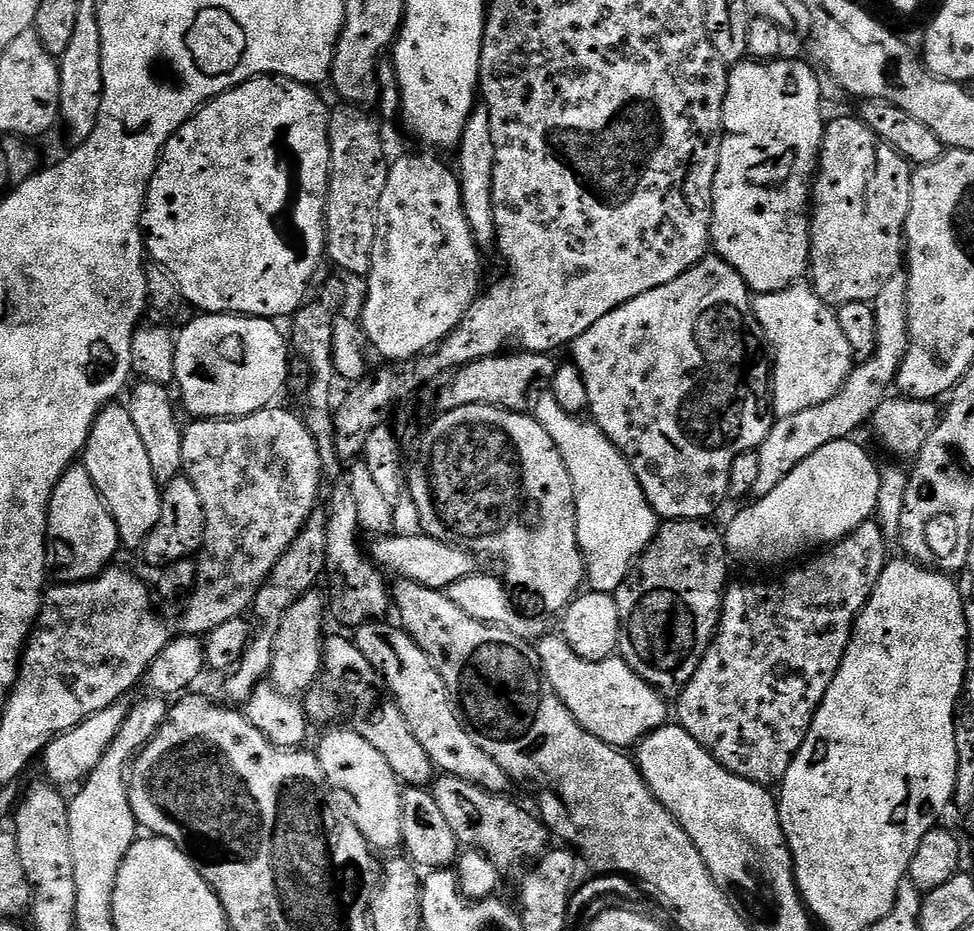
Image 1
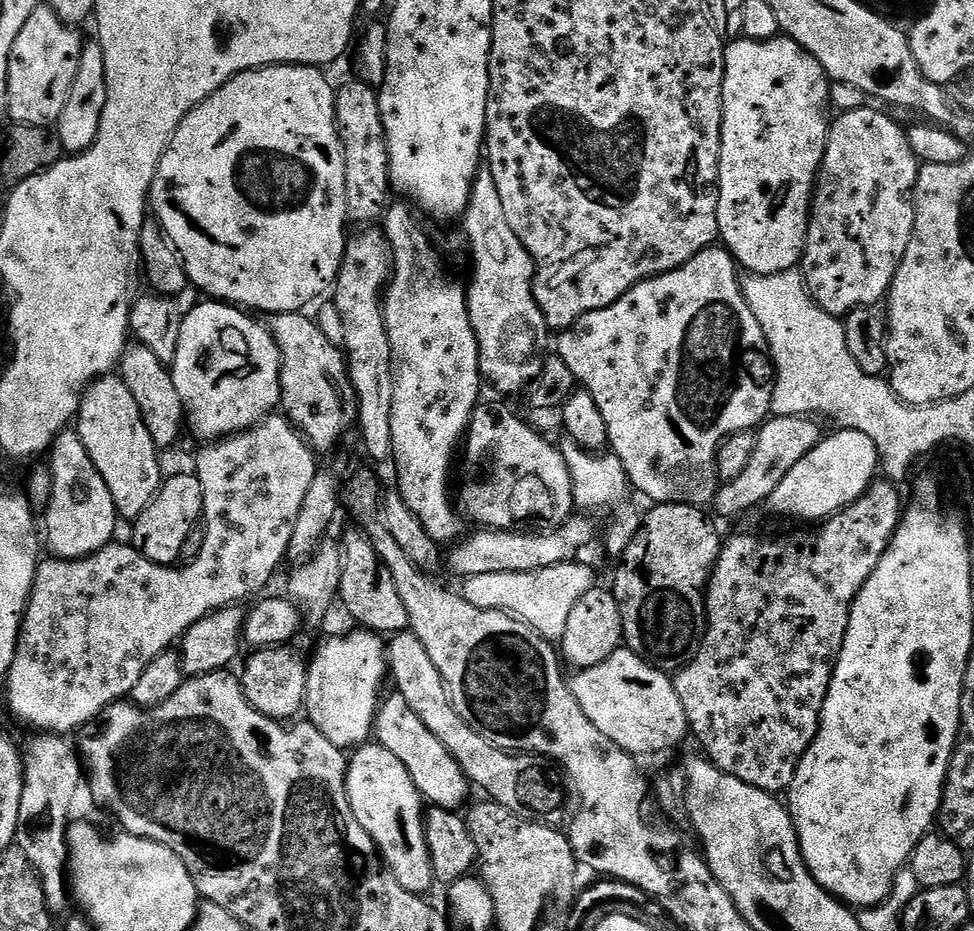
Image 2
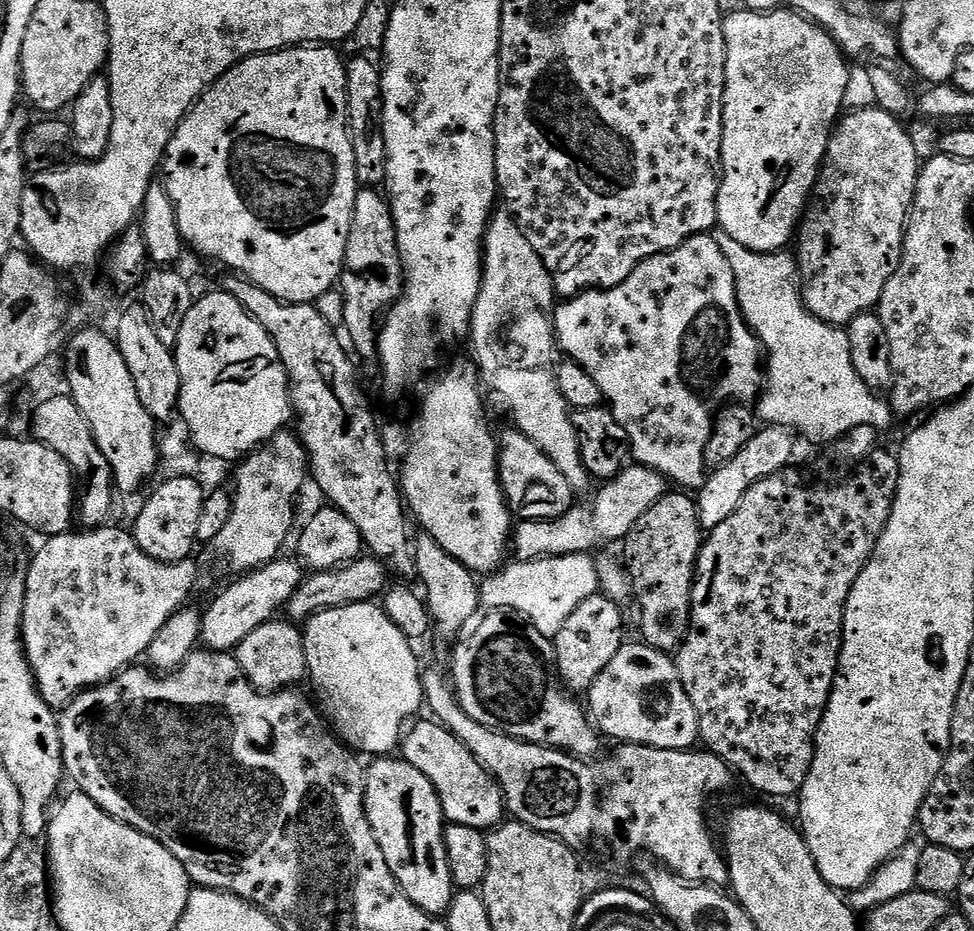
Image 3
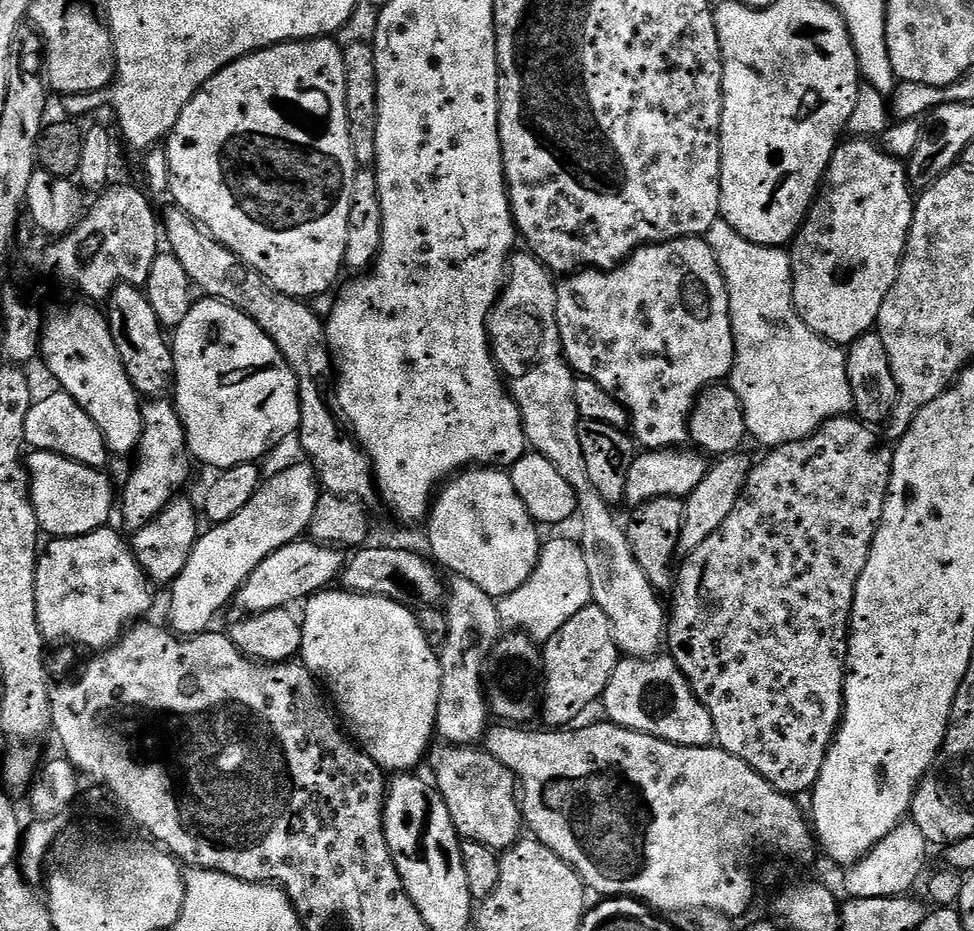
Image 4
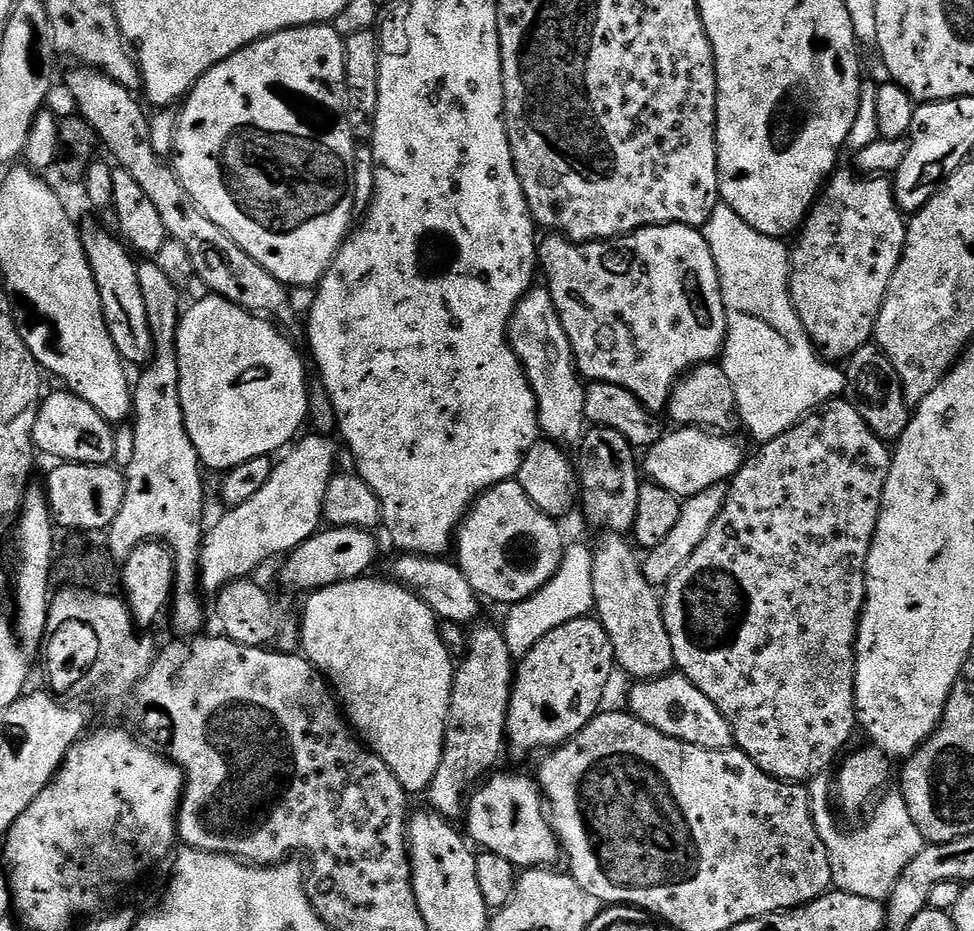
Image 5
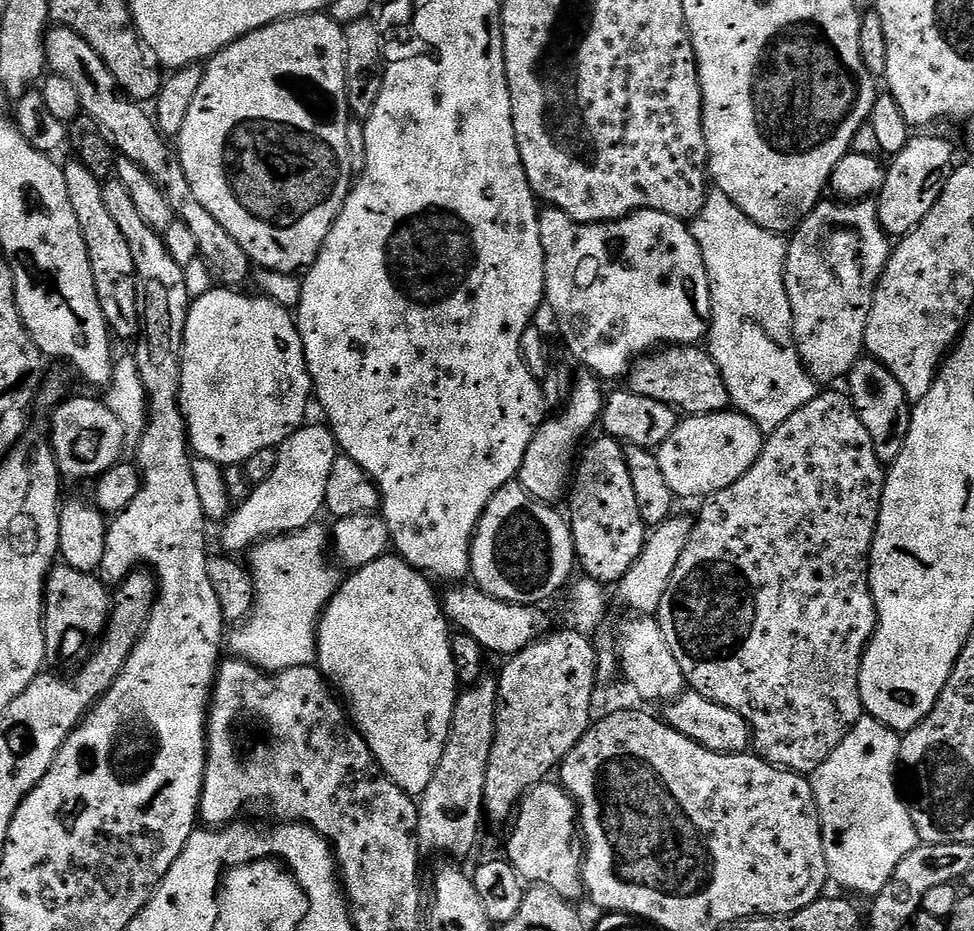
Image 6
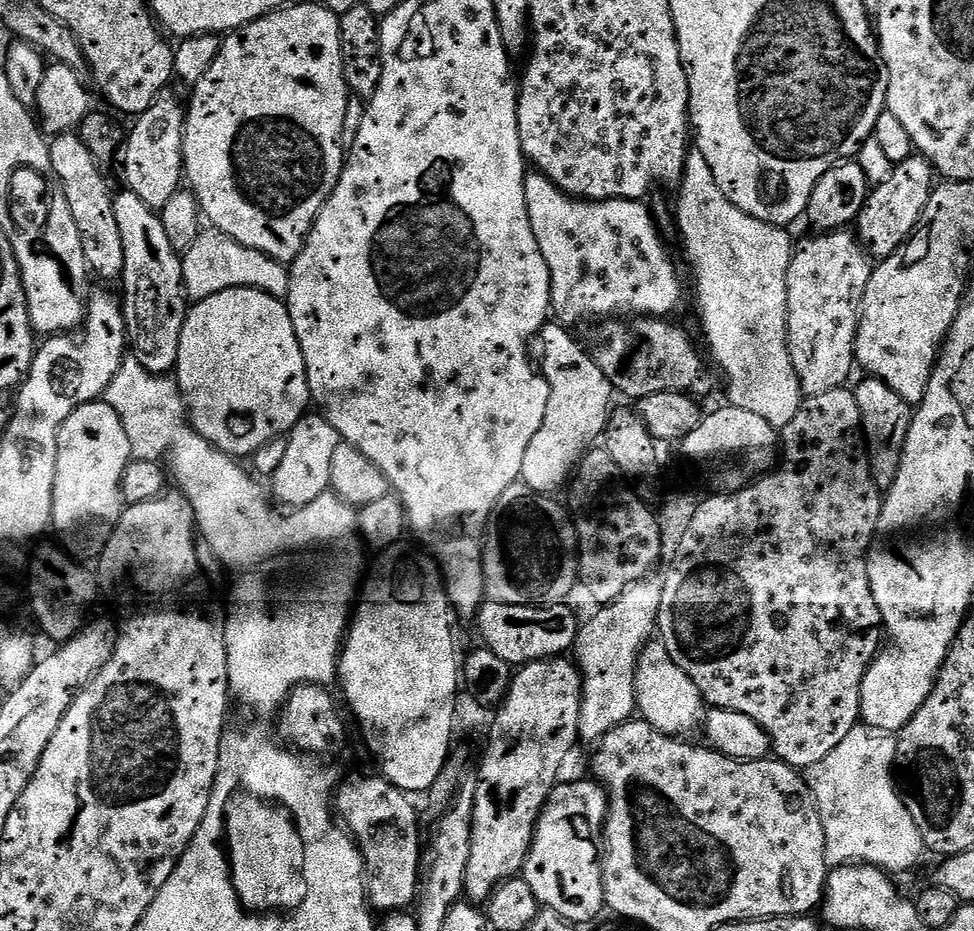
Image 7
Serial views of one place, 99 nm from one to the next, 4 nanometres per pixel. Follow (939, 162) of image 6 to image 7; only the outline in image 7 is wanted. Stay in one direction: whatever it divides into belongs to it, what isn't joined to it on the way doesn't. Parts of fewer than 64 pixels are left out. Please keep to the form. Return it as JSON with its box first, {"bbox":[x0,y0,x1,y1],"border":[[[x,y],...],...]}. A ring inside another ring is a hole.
{"bbox":[854,154,934,261],"border":[[[911,154],[901,164],[897,163],[889,176],[882,183],[875,185],[868,193],[868,200],[862,206],[856,219],[854,231],[862,241],[869,257],[877,261],[885,260],[894,254],[910,238],[918,226],[922,210],[934,187],[934,169],[923,156]]]}

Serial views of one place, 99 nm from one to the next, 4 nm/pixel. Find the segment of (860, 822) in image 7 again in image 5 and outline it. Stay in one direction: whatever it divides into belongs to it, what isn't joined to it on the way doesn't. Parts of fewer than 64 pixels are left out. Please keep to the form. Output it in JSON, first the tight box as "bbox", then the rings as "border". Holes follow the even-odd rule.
{"bbox":[807,774,924,901],"border":[[[824,774],[812,777],[807,789],[808,795],[812,798],[814,826],[830,858],[832,883],[841,892],[858,894],[858,898],[887,901],[902,870],[906,870],[906,866],[910,866],[910,862],[914,862],[914,858],[918,858],[918,854],[924,849],[924,836],[918,830],[918,826],[914,826],[914,818],[910,818],[910,810],[903,796],[896,790],[889,791],[871,809],[872,817],[861,828],[856,828],[853,832],[839,828],[836,825],[836,816],[832,813],[834,792],[830,787],[830,780],[826,777]]]}

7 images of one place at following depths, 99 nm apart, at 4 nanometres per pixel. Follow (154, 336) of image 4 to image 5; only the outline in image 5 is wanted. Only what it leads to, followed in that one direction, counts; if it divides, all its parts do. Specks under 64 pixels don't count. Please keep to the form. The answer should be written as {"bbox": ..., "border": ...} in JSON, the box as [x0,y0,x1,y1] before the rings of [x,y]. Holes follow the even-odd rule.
{"bbox":[79,220,156,366],"border":[[[88,220],[79,225],[80,241],[86,250],[94,282],[98,282],[98,294],[102,298],[102,314],[114,338],[114,346],[125,365],[144,366],[151,361],[156,343],[150,334],[150,322],[146,318],[146,302],[142,299],[142,286],[138,282],[138,264],[133,253],[115,235],[99,228],[94,221]]]}

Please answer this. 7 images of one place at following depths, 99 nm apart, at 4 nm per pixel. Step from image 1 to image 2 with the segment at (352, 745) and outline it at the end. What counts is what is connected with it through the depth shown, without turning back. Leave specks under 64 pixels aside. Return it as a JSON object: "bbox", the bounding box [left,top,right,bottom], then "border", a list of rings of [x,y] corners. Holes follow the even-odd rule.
{"bbox":[346,742,437,894],"border":[[[378,742],[360,745],[351,753],[346,774],[346,794],[358,826],[376,843],[387,871],[408,892],[428,894],[437,883],[424,833],[425,801],[414,786],[406,766]]]}

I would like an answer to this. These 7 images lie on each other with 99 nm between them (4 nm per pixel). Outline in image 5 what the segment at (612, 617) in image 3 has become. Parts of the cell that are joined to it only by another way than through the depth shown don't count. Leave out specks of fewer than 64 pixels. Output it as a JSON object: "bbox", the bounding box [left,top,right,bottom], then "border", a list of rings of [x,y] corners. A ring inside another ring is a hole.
{"bbox":[504,615,615,752],"border":[[[591,615],[566,622],[566,626],[558,626],[558,630],[550,630],[550,634],[538,641],[515,665],[512,696],[508,699],[508,717],[504,726],[507,747],[516,752],[536,752],[539,748],[551,750],[577,736],[601,711],[604,687],[612,676],[612,668],[614,672],[615,659],[606,630]]]}

